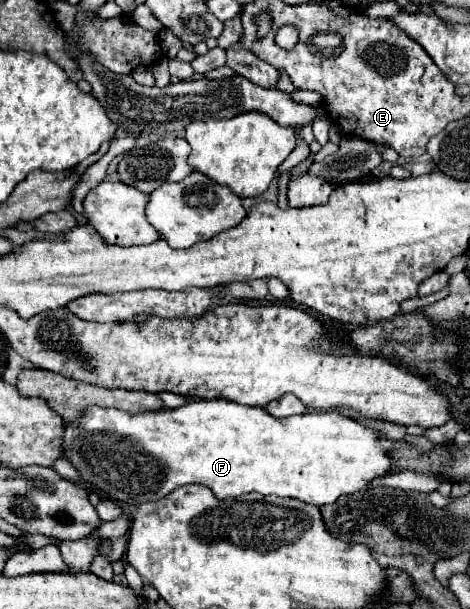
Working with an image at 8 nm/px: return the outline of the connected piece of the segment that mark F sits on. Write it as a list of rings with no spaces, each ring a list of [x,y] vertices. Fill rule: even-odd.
[[[194,399],[178,409],[140,415],[92,405],[80,419],[66,425],[64,457],[78,469],[84,481],[106,491],[110,499],[128,503],[130,507],[138,507],[144,501],[158,501],[188,483],[210,487],[218,499],[260,493],[294,497],[322,507],[334,503],[340,495],[366,491],[374,479],[390,473],[390,451],[380,441],[382,437],[376,429],[338,411],[276,419],[264,407],[248,407],[226,399]]]

